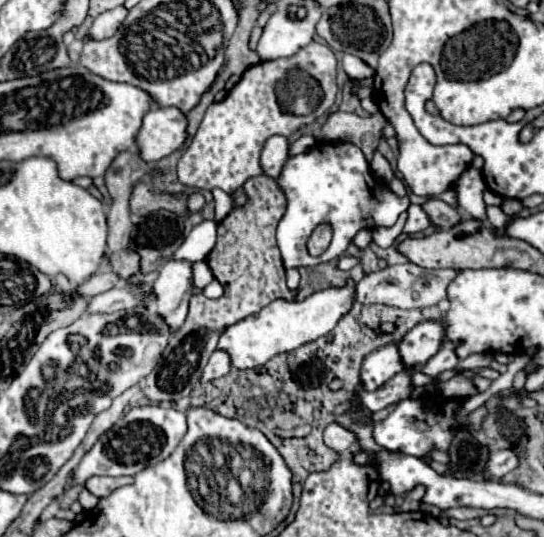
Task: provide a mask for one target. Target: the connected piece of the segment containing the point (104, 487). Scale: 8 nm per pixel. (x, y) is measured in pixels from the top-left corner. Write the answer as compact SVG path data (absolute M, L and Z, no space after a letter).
M92 476L90 480L86 480L86 488L98 496L98 498L104 498L108 496L110 492L114 492L116 488L120 486L126 486L126 484L132 484L134 478L132 476L120 476L120 478L110 478L110 476Z

